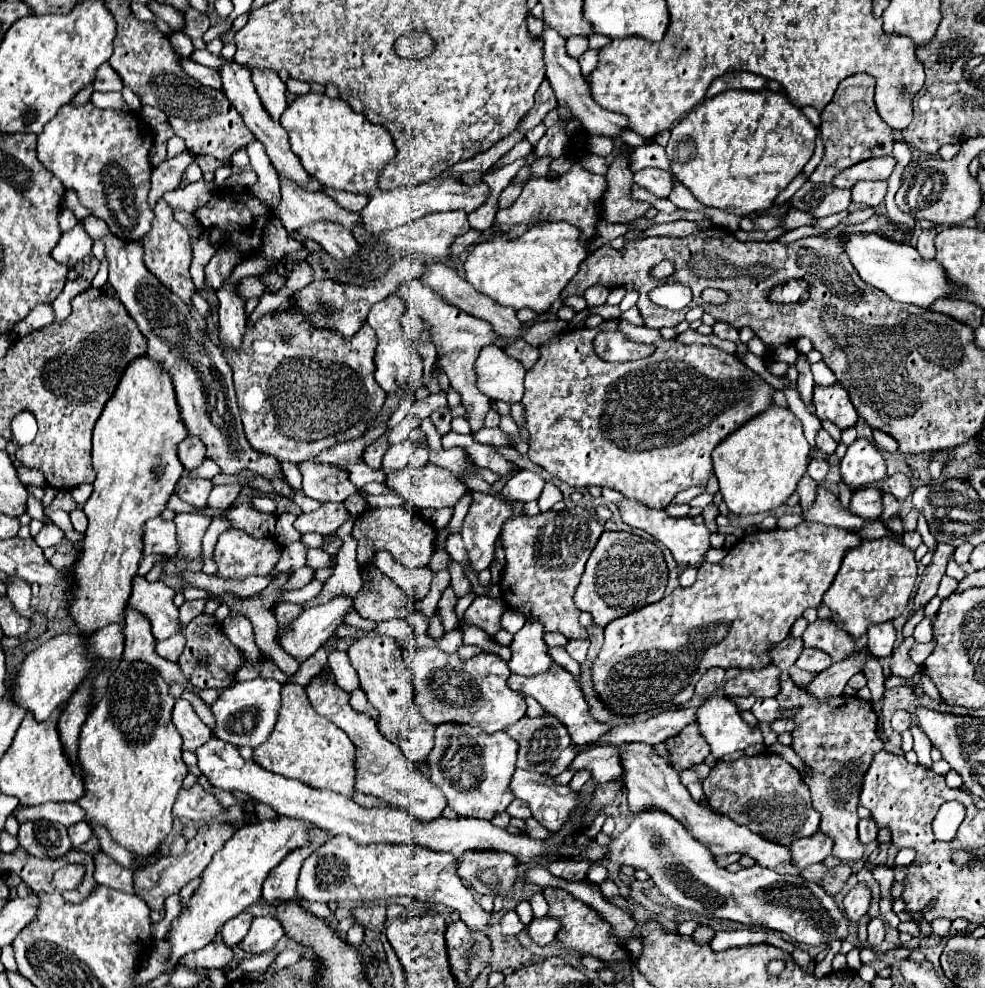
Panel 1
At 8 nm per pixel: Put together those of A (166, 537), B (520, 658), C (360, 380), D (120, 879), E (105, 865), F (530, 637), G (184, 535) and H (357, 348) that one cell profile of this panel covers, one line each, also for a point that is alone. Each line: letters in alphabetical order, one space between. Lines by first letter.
A
B F
C H
D E
G

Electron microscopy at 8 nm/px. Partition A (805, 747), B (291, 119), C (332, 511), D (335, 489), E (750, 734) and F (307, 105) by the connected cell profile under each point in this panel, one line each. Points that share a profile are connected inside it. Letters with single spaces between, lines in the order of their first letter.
A
B F
C
D
E

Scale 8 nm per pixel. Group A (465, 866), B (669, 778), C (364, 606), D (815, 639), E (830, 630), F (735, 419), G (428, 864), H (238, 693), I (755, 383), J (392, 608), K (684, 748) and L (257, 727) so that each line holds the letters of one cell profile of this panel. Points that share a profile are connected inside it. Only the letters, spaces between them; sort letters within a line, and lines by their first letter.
A
B
C J
D E
F I
G
H L
K

